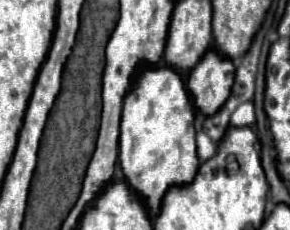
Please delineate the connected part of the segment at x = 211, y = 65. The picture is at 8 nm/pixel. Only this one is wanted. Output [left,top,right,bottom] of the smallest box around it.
[187,51,235,117]

